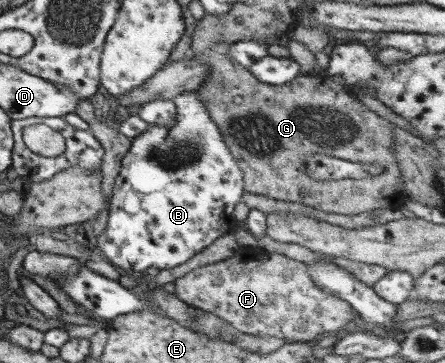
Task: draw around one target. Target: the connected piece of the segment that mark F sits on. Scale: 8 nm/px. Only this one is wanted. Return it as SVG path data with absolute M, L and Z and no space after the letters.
M239 246L232 257L222 261L206 264L195 268L174 282L173 294L177 299L196 307L202 311L209 312L225 323L232 325L239 332L253 336L268 338L276 336L291 342L315 342L318 337L333 334L341 328L347 327L349 323L359 320L357 312L341 298L325 292L319 288L308 272L308 264L300 262L287 256L268 252L261 256L261 250L249 250Z

